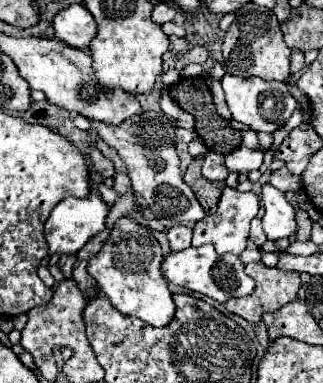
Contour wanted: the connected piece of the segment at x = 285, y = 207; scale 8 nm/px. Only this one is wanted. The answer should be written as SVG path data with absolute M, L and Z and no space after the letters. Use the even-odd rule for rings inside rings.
M262 184L260 198L264 202L266 214L262 218L264 232L270 240L278 238L288 238L296 232L296 210L294 206L286 200L284 192L276 190L272 184Z

